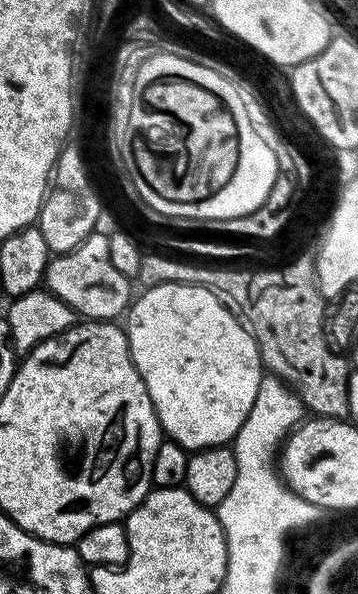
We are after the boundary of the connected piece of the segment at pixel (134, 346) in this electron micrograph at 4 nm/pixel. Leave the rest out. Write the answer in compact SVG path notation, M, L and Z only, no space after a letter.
M167 282L161 286L149 286L143 293L127 311L126 333L132 359L146 384L161 431L189 452L211 446L228 446L242 428L246 416L250 416L250 408L254 408L258 396L262 363L256 341L239 317L225 305L221 295L204 286Z

